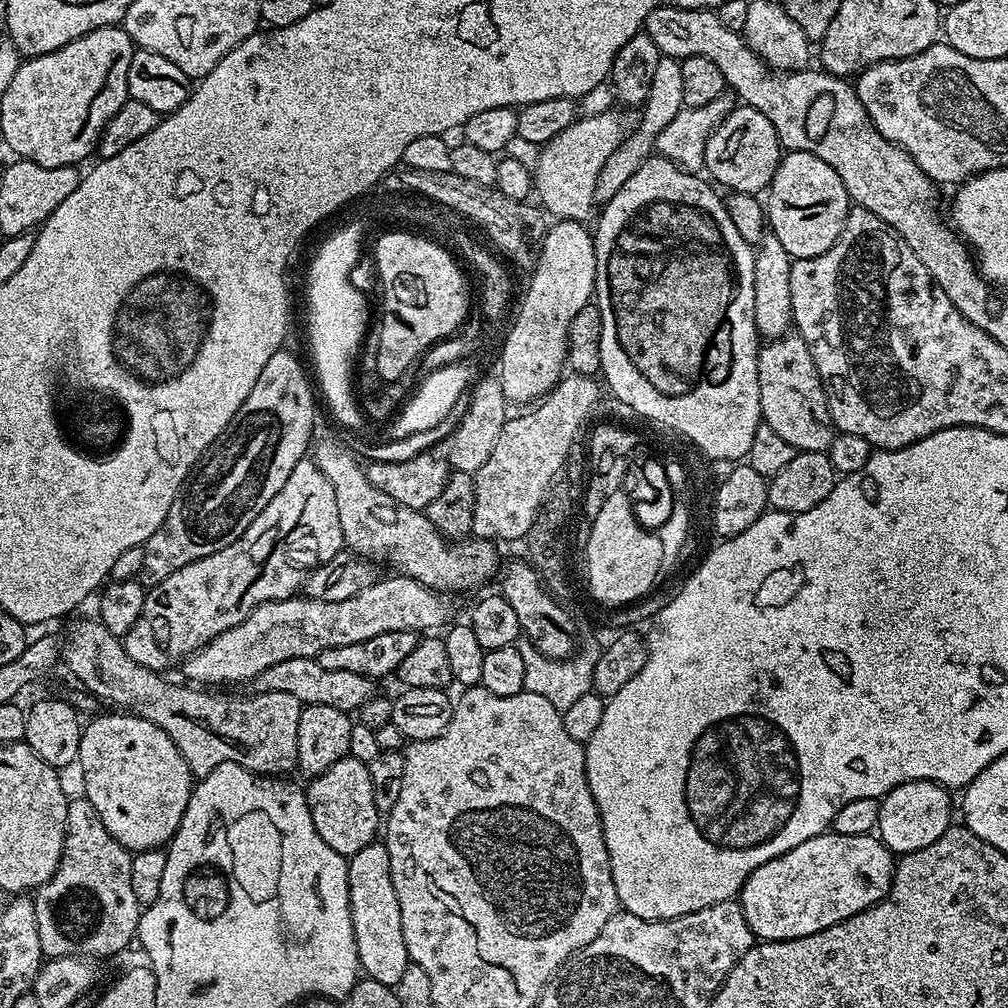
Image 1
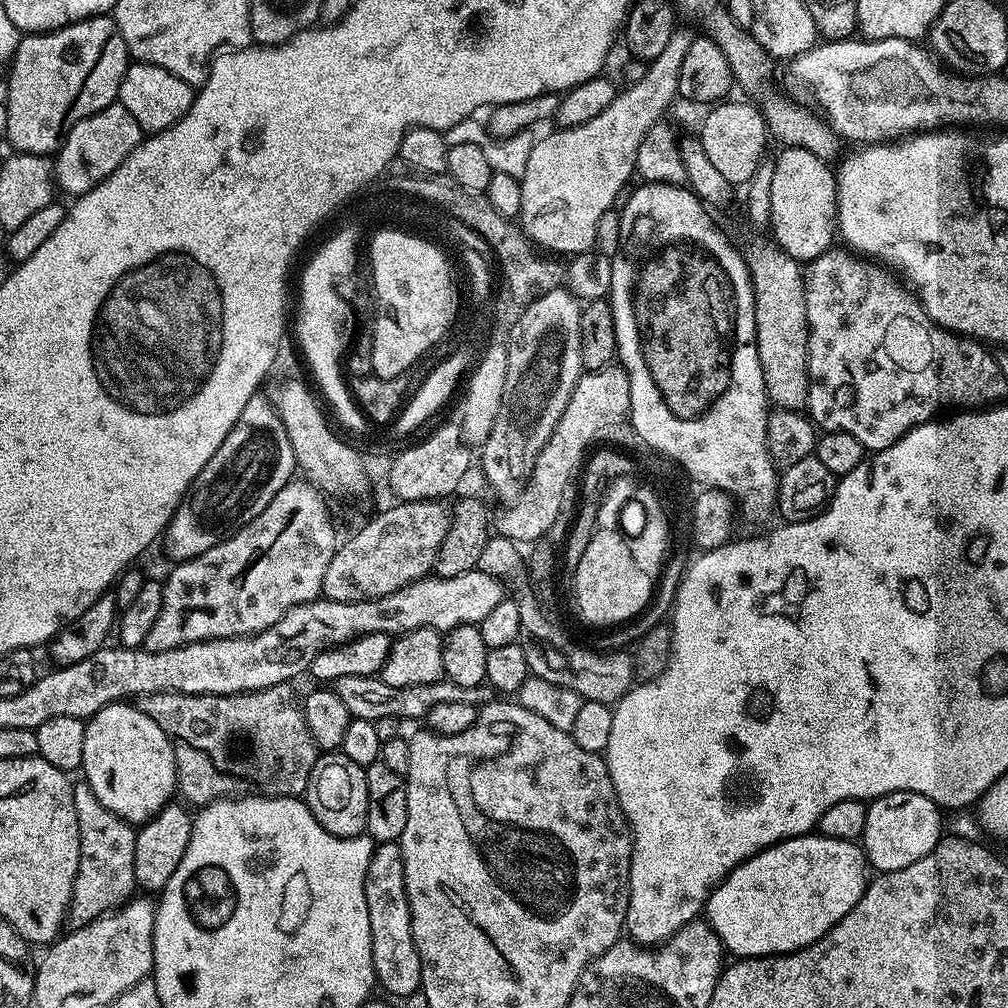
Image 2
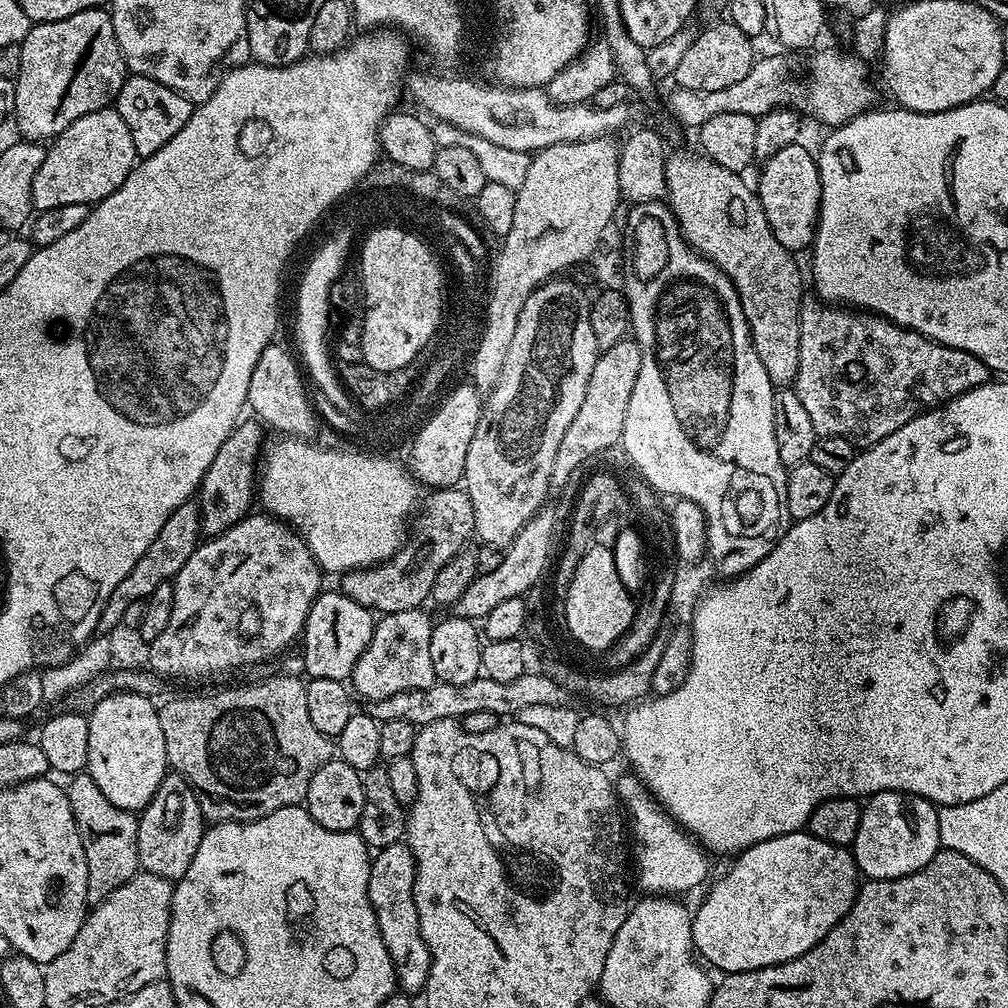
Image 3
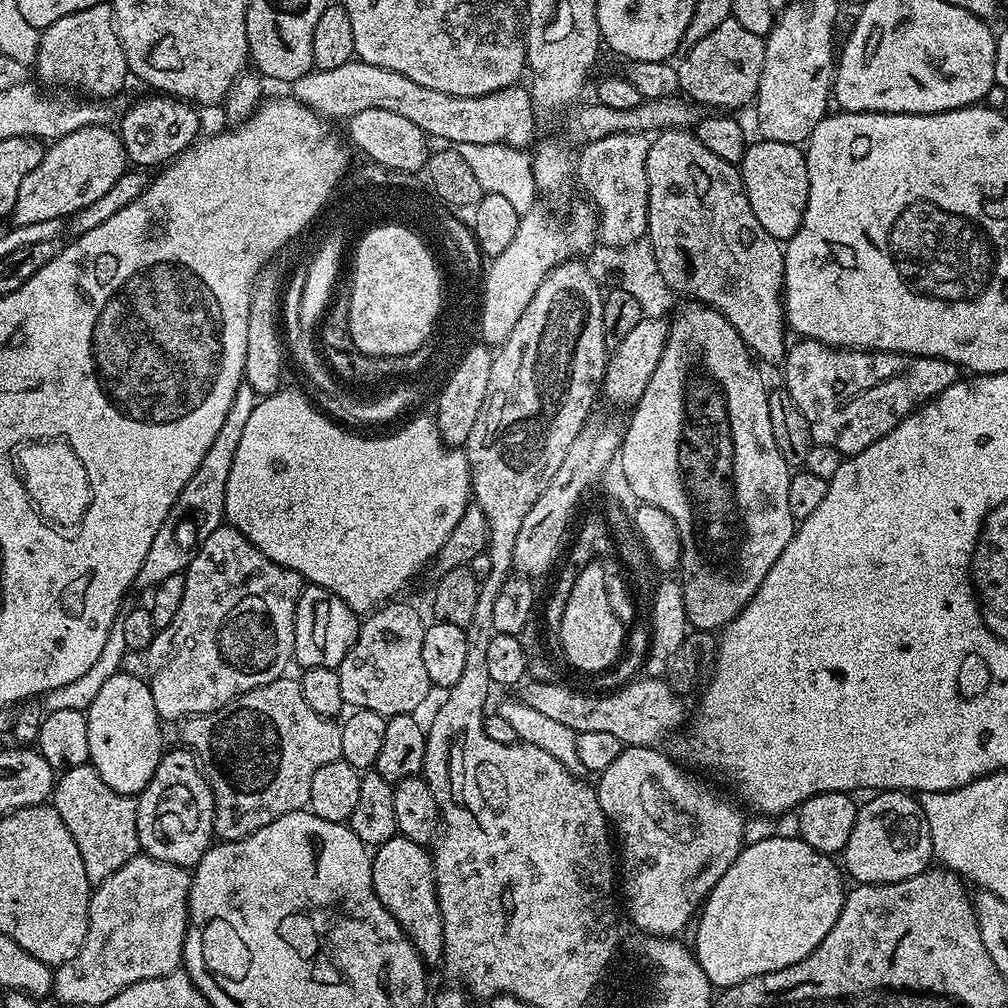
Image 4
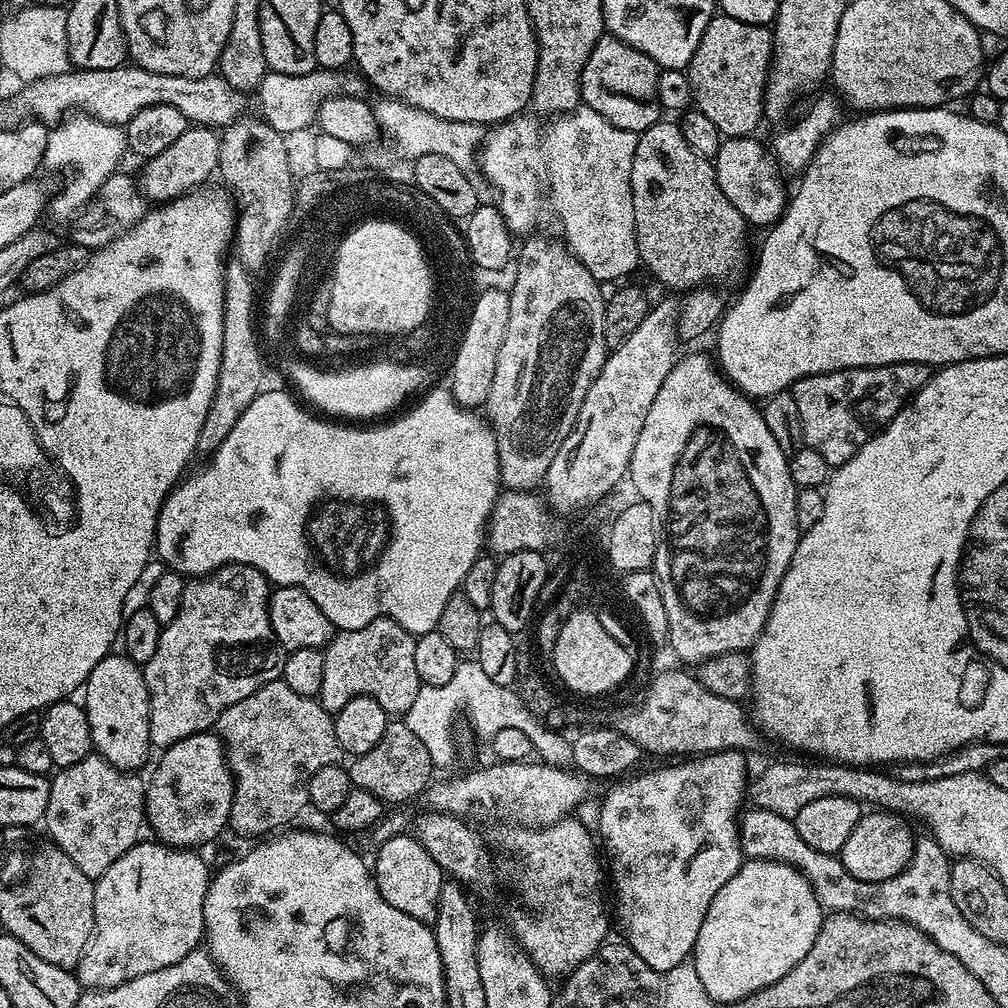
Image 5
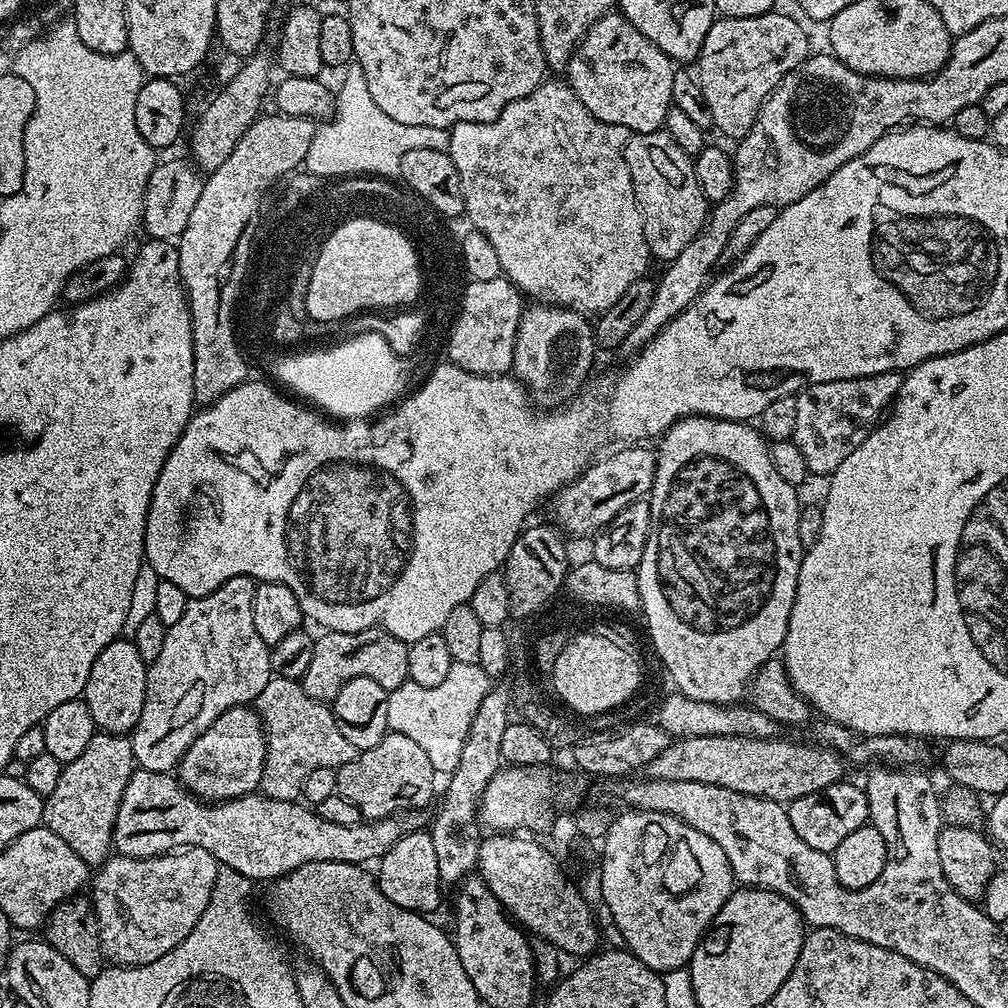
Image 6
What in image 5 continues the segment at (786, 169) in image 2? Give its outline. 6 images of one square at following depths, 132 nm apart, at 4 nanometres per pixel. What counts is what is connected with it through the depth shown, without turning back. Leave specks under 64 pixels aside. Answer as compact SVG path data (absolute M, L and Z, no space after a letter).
M752 136L728 138L721 143L718 154L714 157L718 186L722 186L722 194L734 202L738 214L744 216L749 225L776 223L788 207L790 192L784 189L785 177L782 169L776 163L775 156L767 147L764 148Z

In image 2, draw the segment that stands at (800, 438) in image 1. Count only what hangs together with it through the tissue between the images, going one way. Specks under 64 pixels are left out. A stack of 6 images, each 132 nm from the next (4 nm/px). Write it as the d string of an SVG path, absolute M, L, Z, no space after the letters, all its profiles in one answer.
M771 246L771 247L772 248L766 249L765 252L758 253L756 257L754 258L751 257L750 260L750 275L752 277L752 293L754 293L756 296L754 298L754 322L756 323L756 349L758 350L758 358L760 359L760 365L762 366L762 374L764 375L764 385L766 386L766 390L768 391L769 401L771 401L771 403L775 405L777 409L780 410L800 410L803 409L805 405L807 405L808 403L808 319L806 318L806 298L804 297L805 269L802 267L801 261L792 260L791 258L789 258L789 256L787 256L786 253L781 252L779 247L776 246Z

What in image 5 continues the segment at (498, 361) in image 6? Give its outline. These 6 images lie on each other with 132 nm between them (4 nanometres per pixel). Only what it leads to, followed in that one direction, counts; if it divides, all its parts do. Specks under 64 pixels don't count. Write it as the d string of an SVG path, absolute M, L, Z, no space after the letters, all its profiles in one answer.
M497 286L493 292L480 297L467 339L456 361L456 375L450 378L452 396L466 408L476 410L479 404L481 407L488 403L490 382L494 382L494 366L498 362L498 350L502 350L502 338L506 338L509 314L508 292L503 287Z

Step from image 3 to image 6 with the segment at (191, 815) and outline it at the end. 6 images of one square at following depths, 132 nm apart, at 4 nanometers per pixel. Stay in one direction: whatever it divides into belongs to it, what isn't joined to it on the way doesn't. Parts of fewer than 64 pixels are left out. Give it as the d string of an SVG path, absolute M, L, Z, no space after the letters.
M241 706L239 708L231 708L226 710L215 720L215 722L208 727L205 732L198 737L190 746L190 750L186 750L186 754L180 759L178 765L178 779L193 796L199 796L201 800L209 802L223 802L226 800L233 800L239 796L251 796L259 789L260 779L262 778L262 770L266 762L266 738L264 737L264 723L260 721L260 715L256 712L255 707Z

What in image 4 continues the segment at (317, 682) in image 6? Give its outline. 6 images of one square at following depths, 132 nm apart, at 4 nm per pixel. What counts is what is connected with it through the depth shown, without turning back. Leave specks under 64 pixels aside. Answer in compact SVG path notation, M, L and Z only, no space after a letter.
M388 602L377 607L361 623L360 633L354 646L350 646L346 658L342 658L338 669L340 673L338 686L342 688L342 698L349 709L365 708L371 712L382 714L386 718L407 716L415 713L417 711L415 708L428 696L430 685L426 666L422 663L422 638L426 620L423 620L410 605L396 603L400 602Z

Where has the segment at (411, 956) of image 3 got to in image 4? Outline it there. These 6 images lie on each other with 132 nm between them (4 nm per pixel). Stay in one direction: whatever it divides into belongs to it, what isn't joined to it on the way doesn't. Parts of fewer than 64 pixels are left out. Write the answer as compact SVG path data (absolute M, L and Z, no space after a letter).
M399 834L390 838L390 842L379 845L372 856L372 881L378 902L386 906L408 935L408 941L416 947L421 960L428 966L439 965L444 958L444 931L429 849Z

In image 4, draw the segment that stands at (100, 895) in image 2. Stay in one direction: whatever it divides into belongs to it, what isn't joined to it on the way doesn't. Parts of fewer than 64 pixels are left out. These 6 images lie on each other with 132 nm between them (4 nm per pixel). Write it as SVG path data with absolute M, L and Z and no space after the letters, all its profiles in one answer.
M91 763L59 773L50 803L58 810L58 814L62 814L66 830L70 830L74 842L78 842L78 854L82 854L82 866L86 866L89 885L95 886L110 878L114 870L126 866L126 862L130 862L140 852L136 800L110 790Z

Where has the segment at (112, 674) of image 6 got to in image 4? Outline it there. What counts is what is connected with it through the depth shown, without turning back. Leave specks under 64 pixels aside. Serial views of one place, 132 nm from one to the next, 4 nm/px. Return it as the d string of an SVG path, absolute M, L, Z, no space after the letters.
M116 672L113 676L106 677L101 682L100 689L97 690L96 697L92 700L92 705L86 708L86 715L90 734L88 758L92 767L98 770L102 782L106 782L106 786L110 786L110 790L123 796L135 797L143 792L166 748L164 736L160 733L162 721L159 714L156 713L154 698L150 694L147 683L141 677L139 680L138 677L131 676L128 672Z

